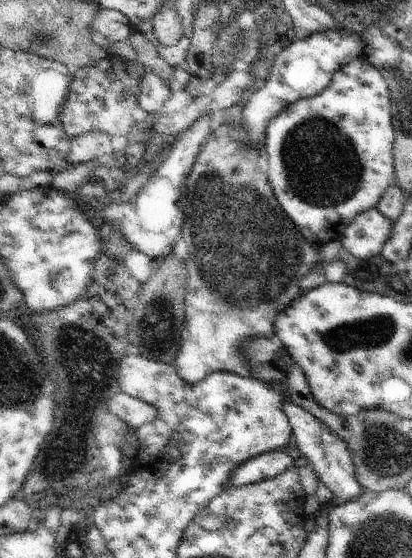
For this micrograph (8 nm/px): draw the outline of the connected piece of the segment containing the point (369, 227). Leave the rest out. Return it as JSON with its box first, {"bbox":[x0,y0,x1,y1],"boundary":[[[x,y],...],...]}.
{"bbox":[339,207,396,259],"boundary":[[[372,207],[362,213],[358,213],[345,232],[341,234],[339,240],[352,256],[369,259],[376,255],[380,247],[388,243],[389,237],[393,234],[395,224],[396,222],[382,214],[382,211]]]}

